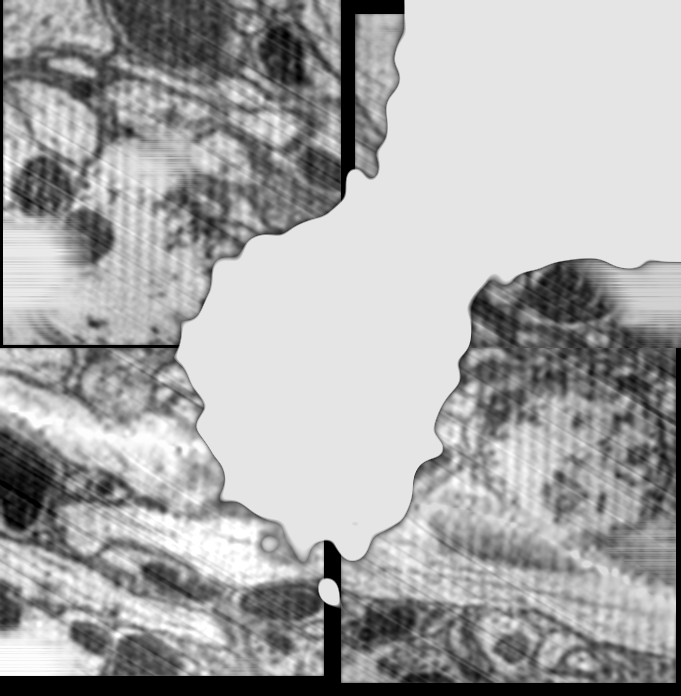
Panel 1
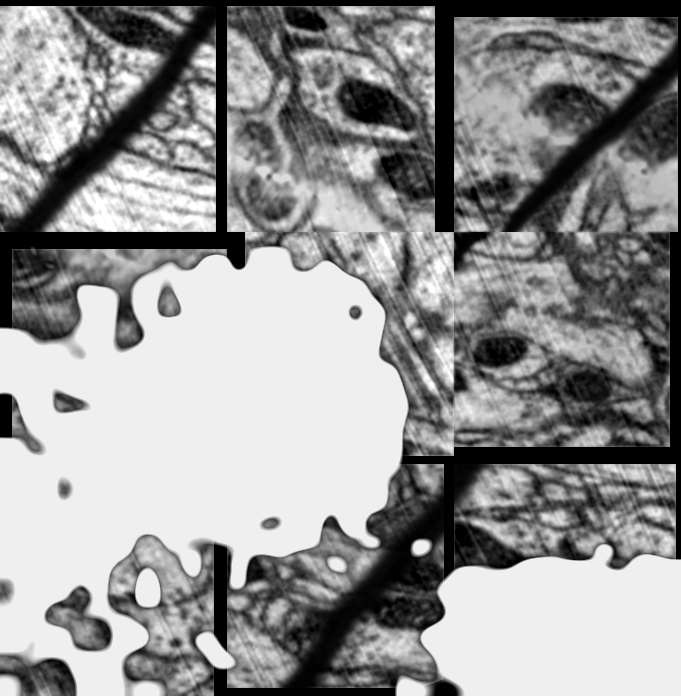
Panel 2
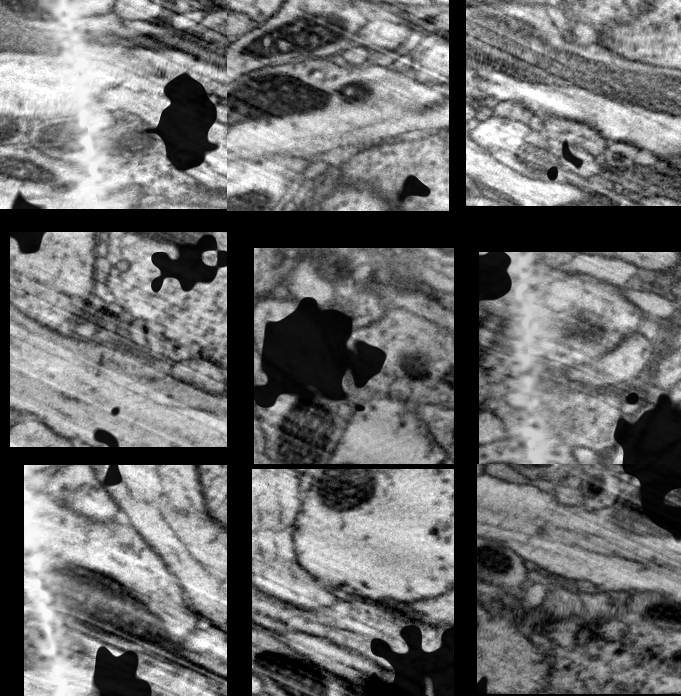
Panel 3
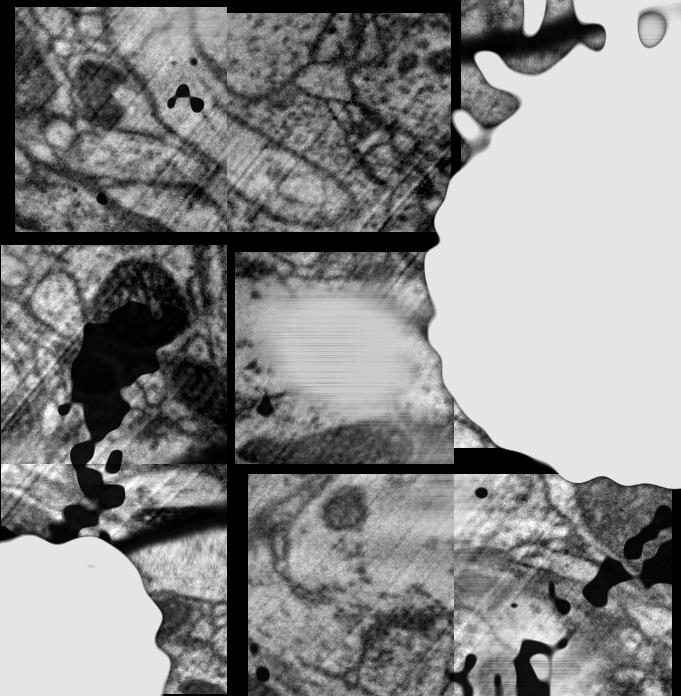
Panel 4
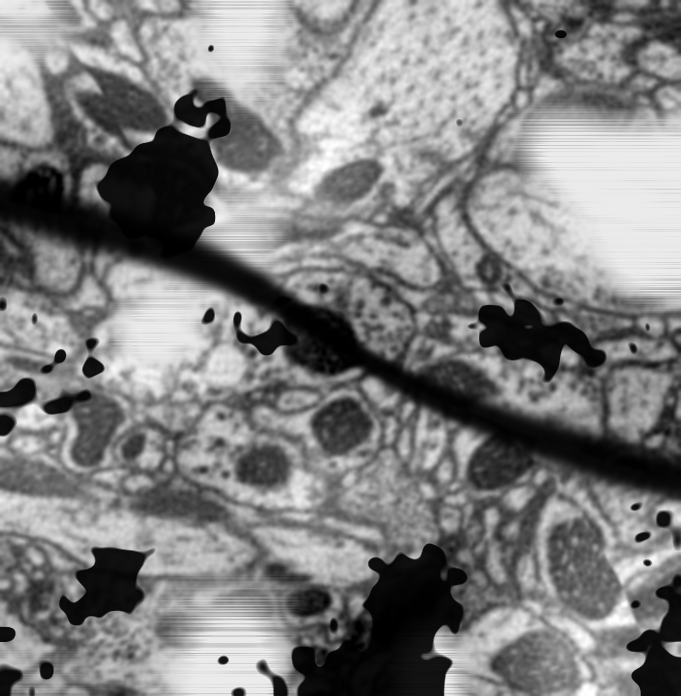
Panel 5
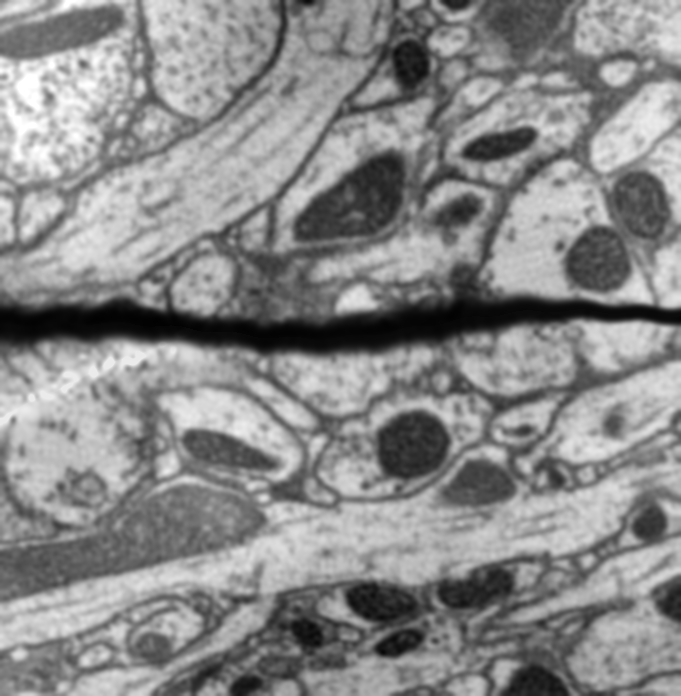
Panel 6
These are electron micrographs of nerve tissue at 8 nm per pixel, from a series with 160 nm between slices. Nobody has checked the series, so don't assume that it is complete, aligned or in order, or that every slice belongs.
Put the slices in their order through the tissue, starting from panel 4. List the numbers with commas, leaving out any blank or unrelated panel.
4, 1, 6, 3, 2, 5

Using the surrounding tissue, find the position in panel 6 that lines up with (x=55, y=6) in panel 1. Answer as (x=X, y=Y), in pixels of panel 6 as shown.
(x=625, y=25)

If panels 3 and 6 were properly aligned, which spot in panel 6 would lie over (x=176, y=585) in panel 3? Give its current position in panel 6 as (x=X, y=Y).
(x=308, y=153)

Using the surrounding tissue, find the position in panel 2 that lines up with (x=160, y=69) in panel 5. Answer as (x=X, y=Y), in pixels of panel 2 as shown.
(x=389, y=60)

